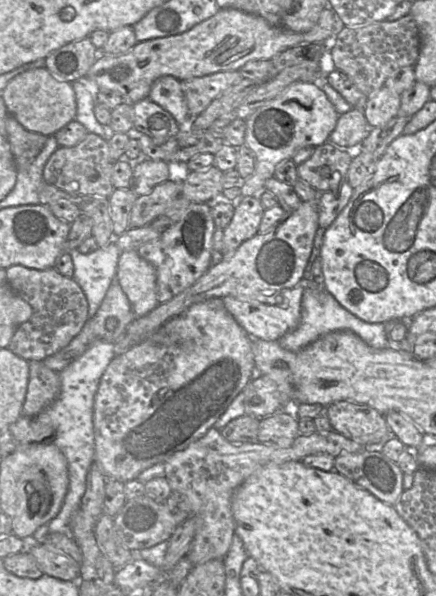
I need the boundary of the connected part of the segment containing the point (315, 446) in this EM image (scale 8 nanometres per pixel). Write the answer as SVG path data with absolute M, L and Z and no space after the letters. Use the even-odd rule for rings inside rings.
M210 428L200 439L185 449L172 454L164 461L165 477L172 491L187 497L191 516L201 519L190 549L186 554L193 566L209 560L224 559L235 535L231 501L236 489L257 469L267 464L288 461L302 461L311 454L327 453L337 457L342 452L356 453L362 450L374 451L376 446L364 446L344 437L336 431L315 432L310 435L298 434L289 447L266 445L262 442L231 443L222 437L216 428Z

